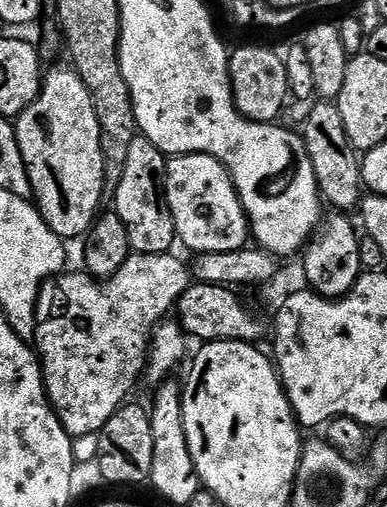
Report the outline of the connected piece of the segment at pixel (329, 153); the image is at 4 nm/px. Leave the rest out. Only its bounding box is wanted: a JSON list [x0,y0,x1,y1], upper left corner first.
[301,101,363,213]

